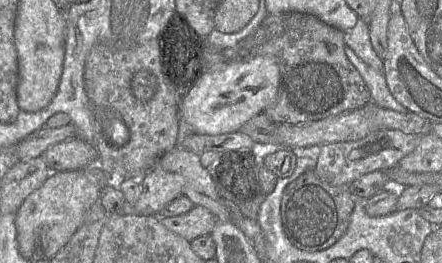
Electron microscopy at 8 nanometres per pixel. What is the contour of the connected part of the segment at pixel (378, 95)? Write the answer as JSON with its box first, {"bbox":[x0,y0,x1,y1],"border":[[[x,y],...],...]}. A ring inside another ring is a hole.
{"bbox":[344,44,408,112],"border":[[[346,44],[344,51],[348,60],[358,70],[371,95],[371,102],[380,108],[397,112],[408,112],[391,94],[383,72],[379,72],[363,62]]]}

